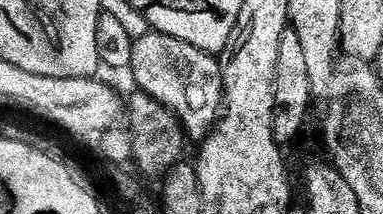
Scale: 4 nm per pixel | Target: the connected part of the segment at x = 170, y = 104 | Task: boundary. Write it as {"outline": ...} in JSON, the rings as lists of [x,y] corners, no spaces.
{"outline":[[[157,32],[137,39],[129,73],[134,74],[133,85],[168,107],[183,127],[190,129],[191,126],[194,130],[202,130],[201,132],[209,131],[216,118],[214,110],[223,109],[221,61],[192,44],[184,44],[184,40],[176,40]]]}

